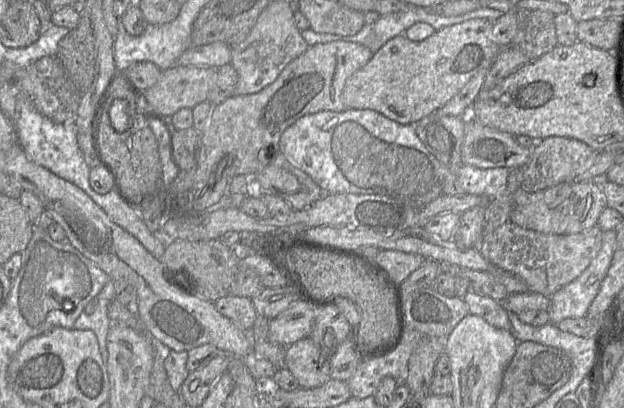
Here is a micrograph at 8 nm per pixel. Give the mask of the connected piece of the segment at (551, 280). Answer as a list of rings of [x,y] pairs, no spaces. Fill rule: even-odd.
[[[507,221],[491,234],[481,236],[478,249],[495,266],[522,278],[528,291],[551,297],[579,277],[597,256],[602,247],[602,233],[598,226],[594,226],[576,234],[545,234]]]

